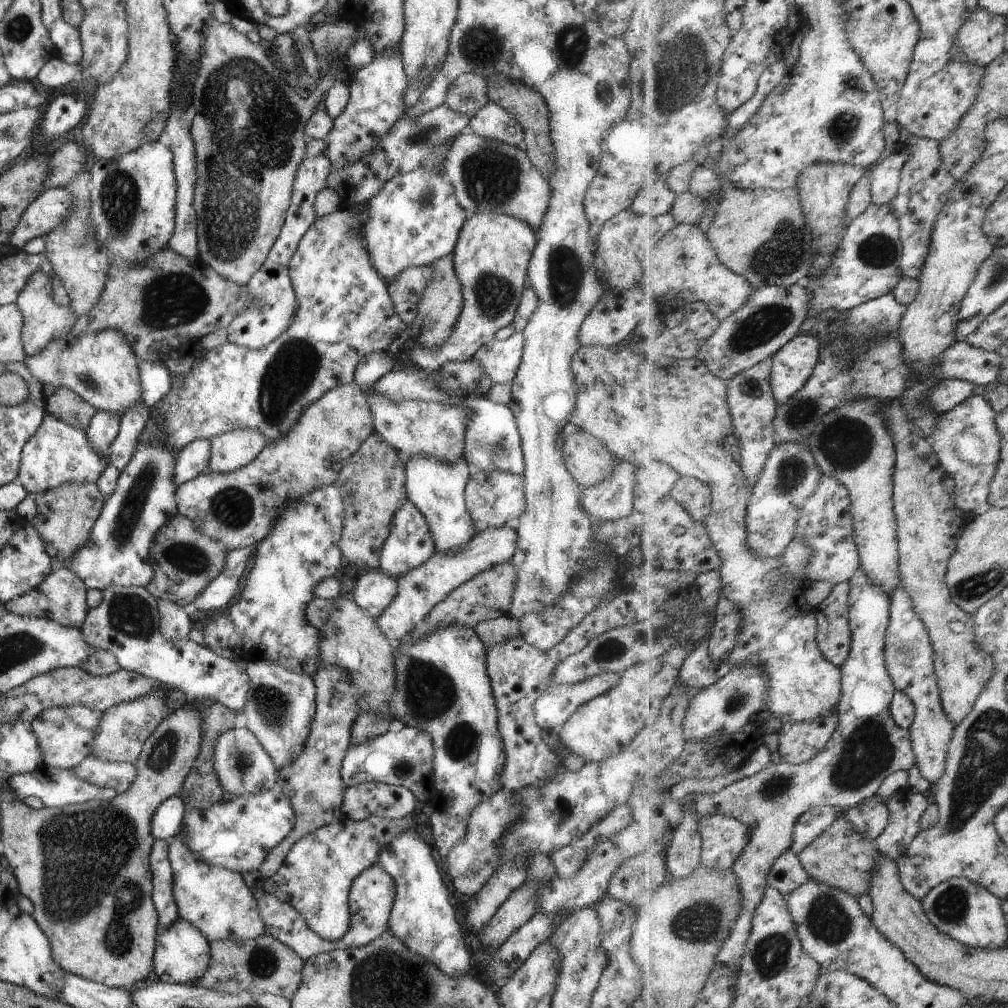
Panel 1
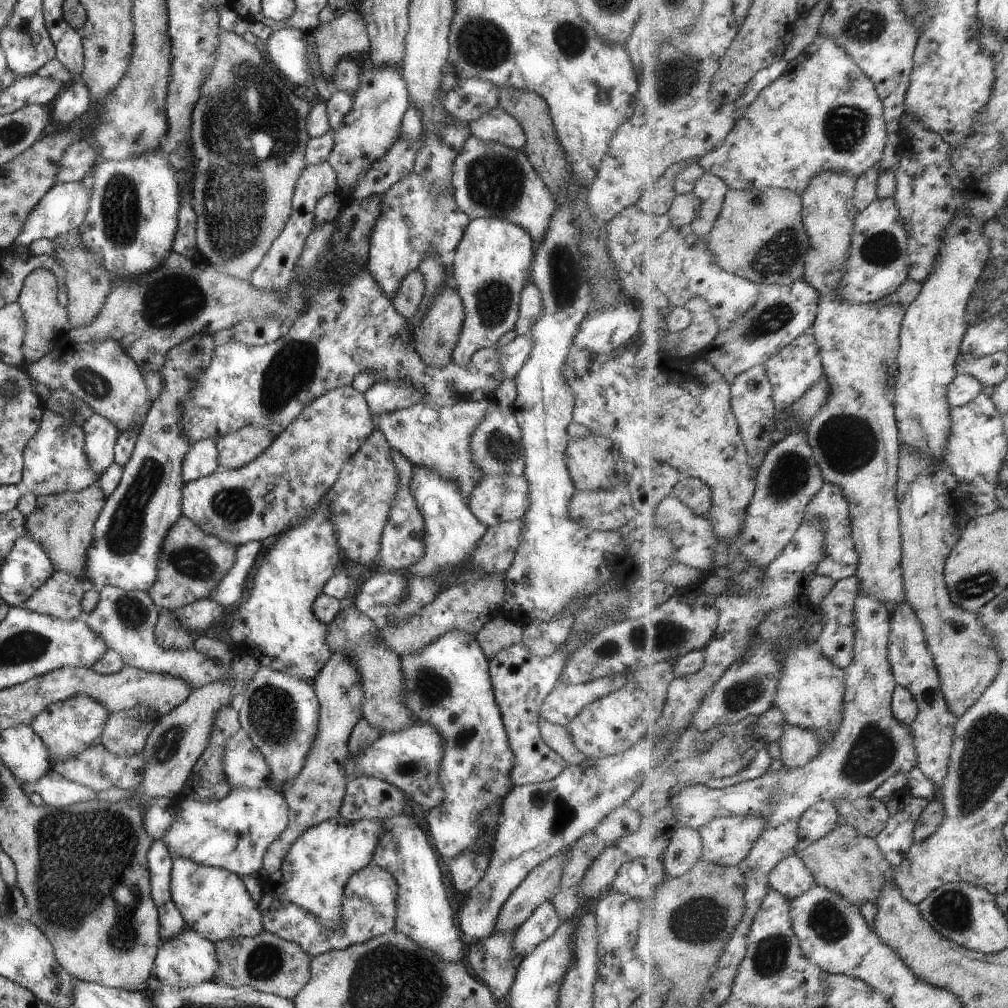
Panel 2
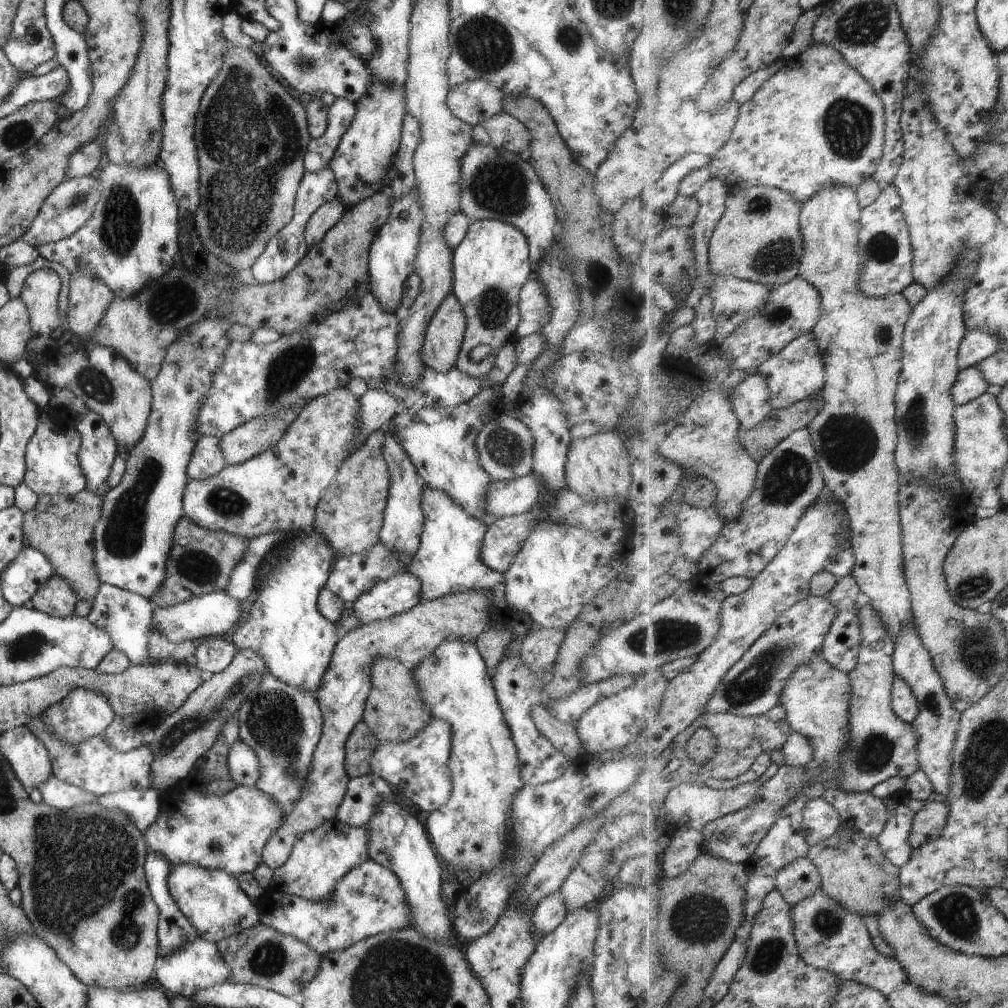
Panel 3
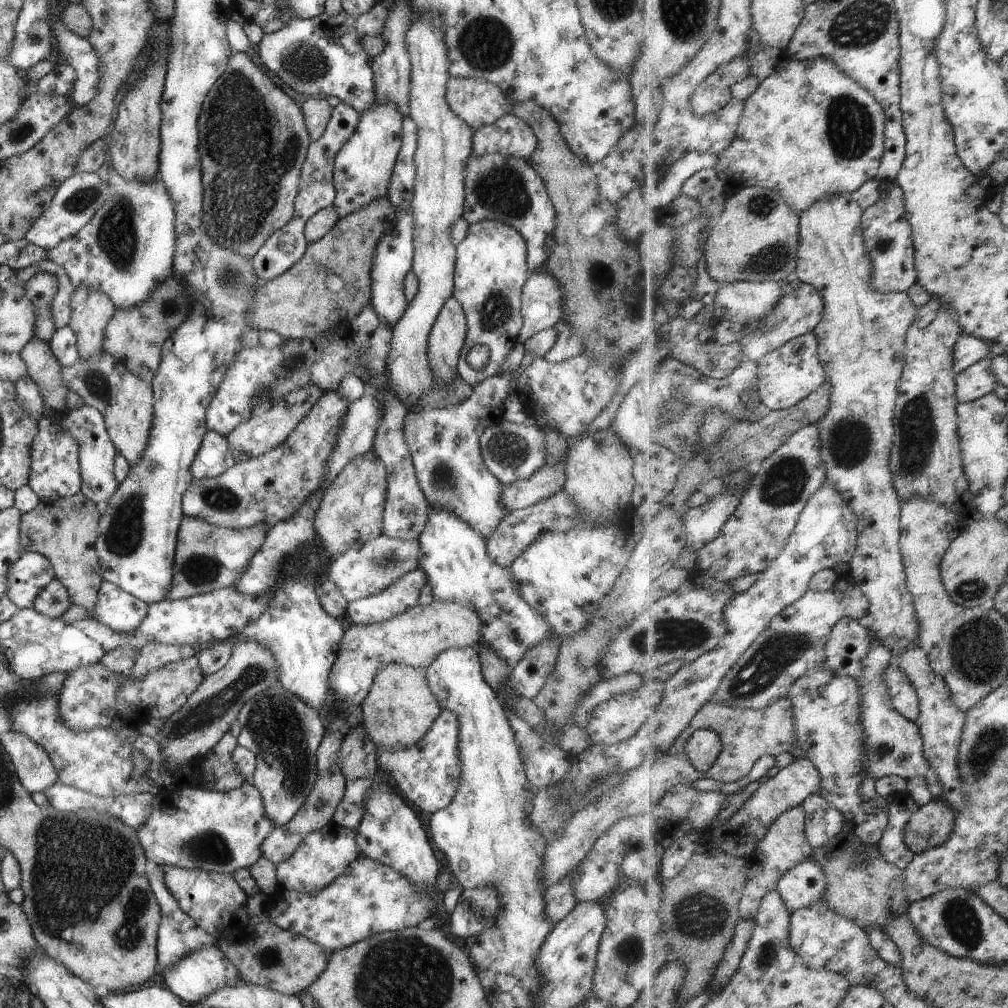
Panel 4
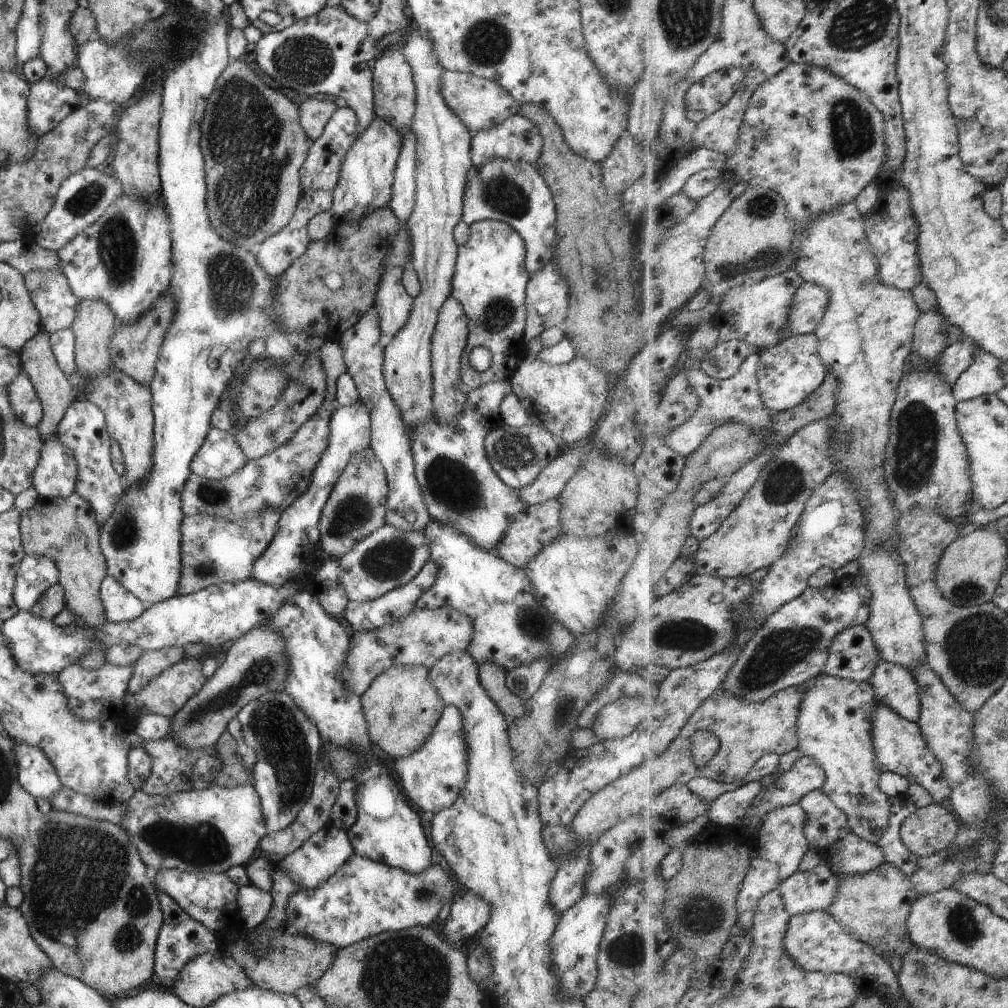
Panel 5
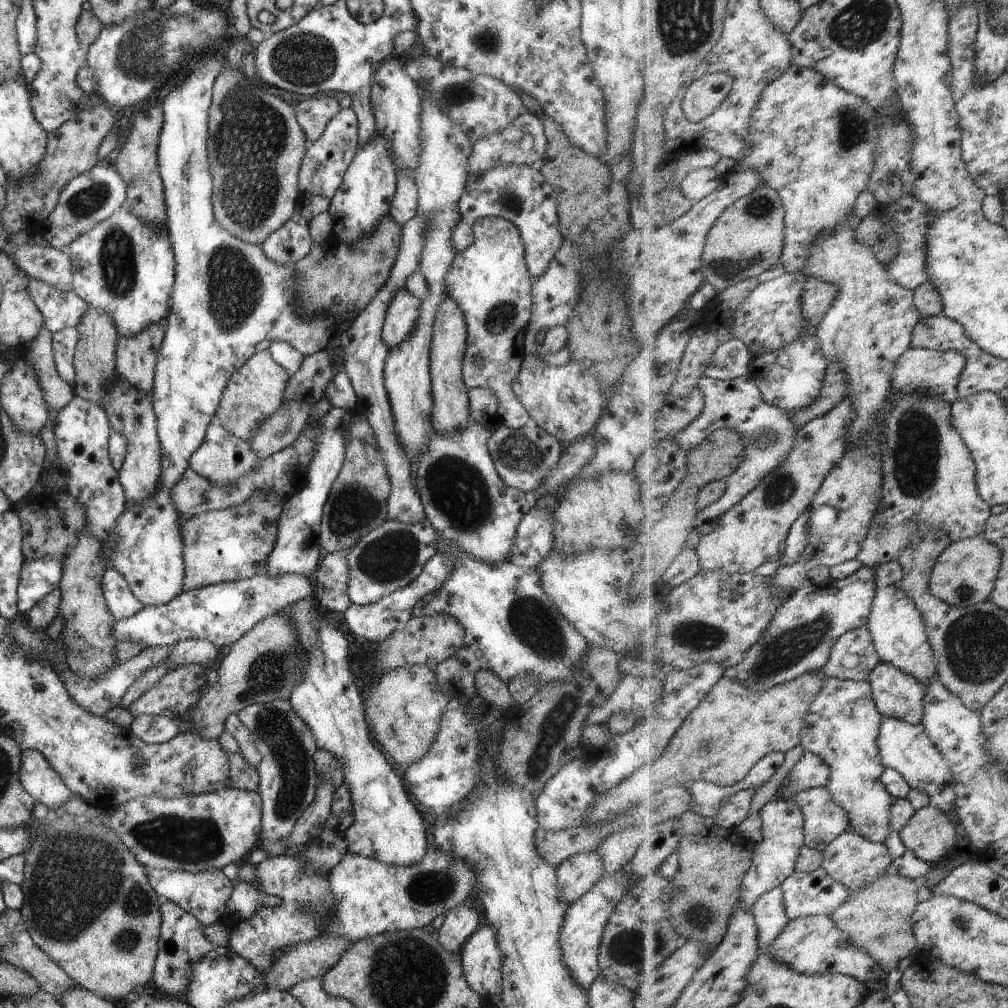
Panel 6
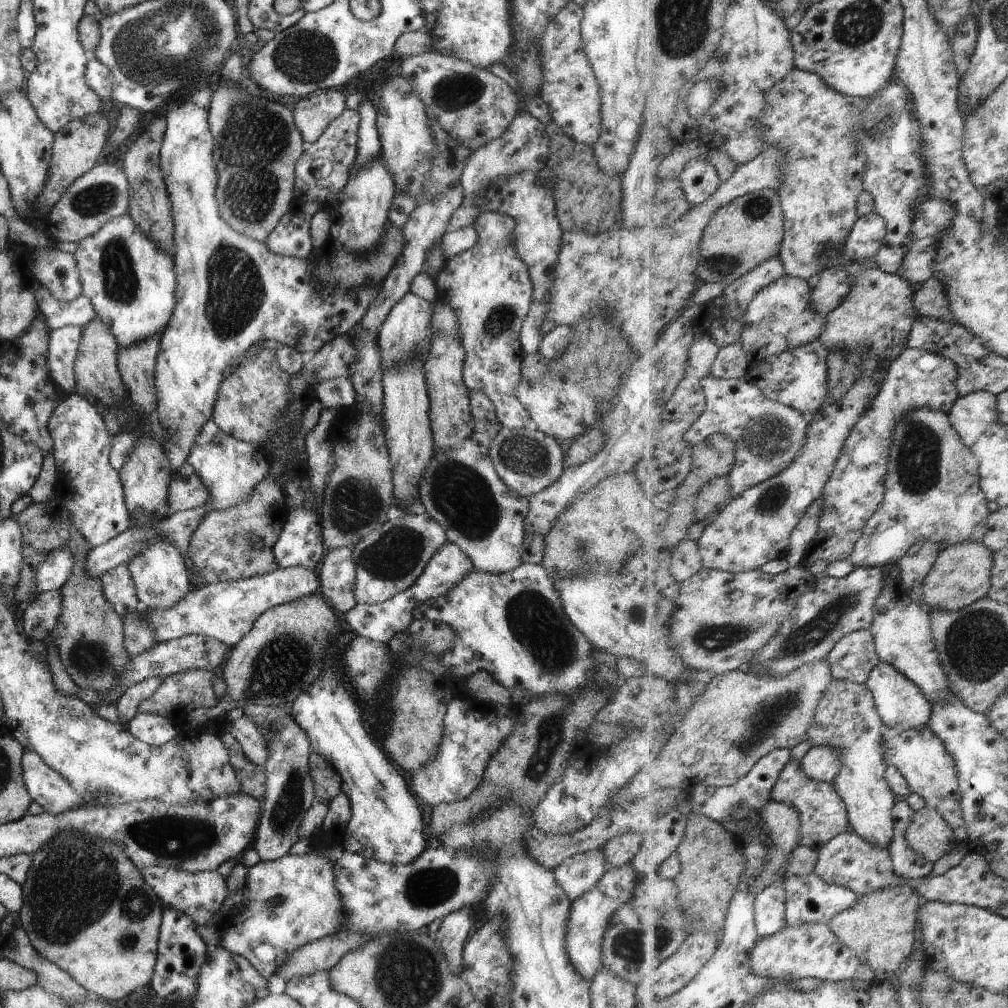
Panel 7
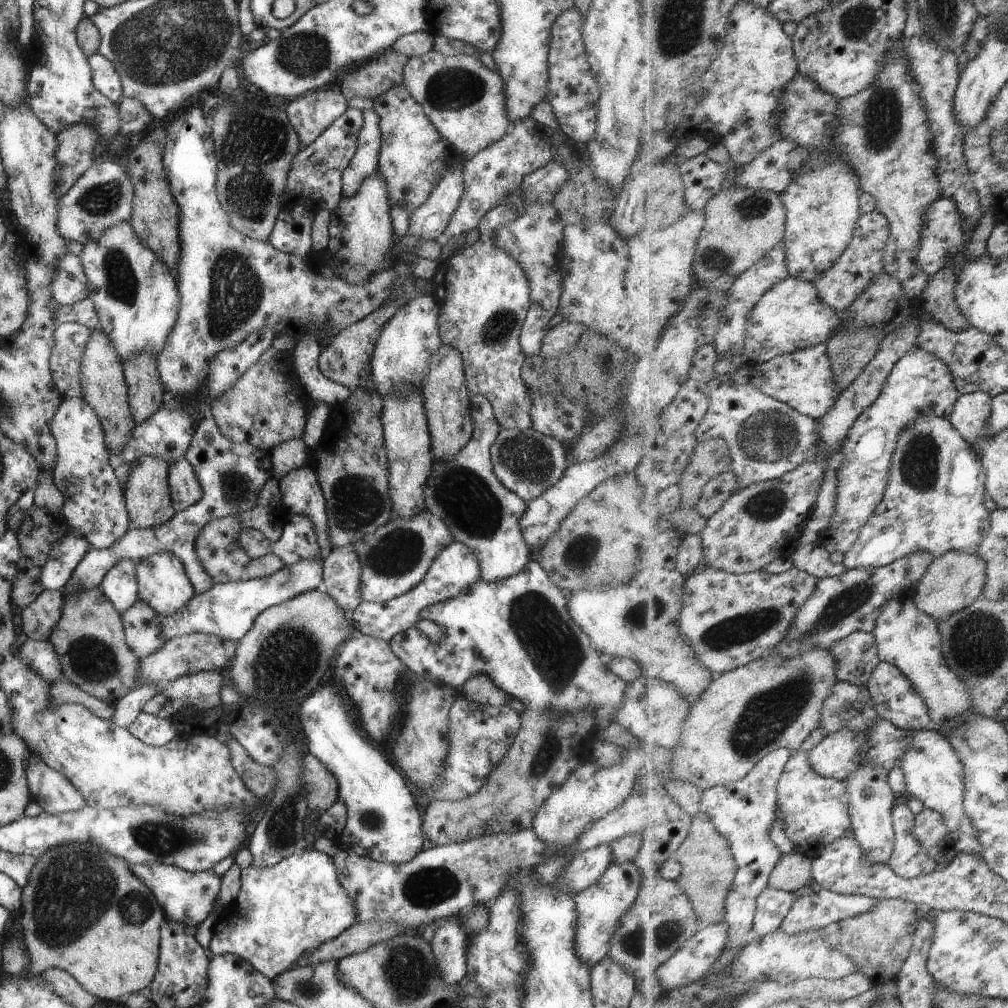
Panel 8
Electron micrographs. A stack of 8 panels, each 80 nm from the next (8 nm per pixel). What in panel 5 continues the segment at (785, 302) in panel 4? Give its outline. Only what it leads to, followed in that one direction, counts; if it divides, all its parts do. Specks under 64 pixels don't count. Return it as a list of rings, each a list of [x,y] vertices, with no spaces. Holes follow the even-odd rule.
[[[805,281],[792,300],[788,333],[808,335],[817,332],[830,303],[830,292],[820,284]]]

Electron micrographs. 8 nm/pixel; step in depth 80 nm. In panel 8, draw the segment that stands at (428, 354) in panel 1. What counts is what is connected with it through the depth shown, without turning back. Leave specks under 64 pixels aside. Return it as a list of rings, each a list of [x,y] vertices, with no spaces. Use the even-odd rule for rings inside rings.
[[[507,205],[491,207],[479,219],[476,229],[478,237],[465,248],[455,252],[449,258],[439,261],[434,274],[429,279],[433,296],[438,302],[436,327],[441,343],[460,352],[464,372],[464,385],[471,395],[483,395],[492,406],[493,416],[500,429],[525,430],[531,426],[528,410],[532,405],[532,396],[522,381],[520,368],[524,361],[518,336],[527,314],[529,285],[520,264],[495,245],[495,229],[509,221],[517,221],[518,212]]]

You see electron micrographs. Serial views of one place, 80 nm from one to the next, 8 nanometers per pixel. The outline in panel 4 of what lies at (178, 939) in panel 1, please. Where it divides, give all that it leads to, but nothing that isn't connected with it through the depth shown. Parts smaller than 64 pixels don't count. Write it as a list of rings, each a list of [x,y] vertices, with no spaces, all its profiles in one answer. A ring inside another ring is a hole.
[[[215,944],[198,948],[186,954],[173,966],[158,972],[162,976],[167,988],[184,1004],[194,1005],[214,990],[241,983],[239,972]]]

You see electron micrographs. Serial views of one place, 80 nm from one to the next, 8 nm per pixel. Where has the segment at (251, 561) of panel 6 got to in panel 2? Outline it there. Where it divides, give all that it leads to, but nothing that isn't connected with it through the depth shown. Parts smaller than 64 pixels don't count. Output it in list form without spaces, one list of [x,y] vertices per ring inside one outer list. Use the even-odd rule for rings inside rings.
[[[179,517],[162,542],[155,582],[148,595],[155,606],[172,611],[197,599],[207,597],[234,565],[236,546],[219,537],[201,532],[187,517]]]

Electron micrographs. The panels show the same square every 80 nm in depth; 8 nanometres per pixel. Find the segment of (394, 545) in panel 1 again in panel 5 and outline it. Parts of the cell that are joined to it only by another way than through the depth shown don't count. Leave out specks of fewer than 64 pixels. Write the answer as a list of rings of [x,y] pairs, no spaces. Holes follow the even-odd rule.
[[[371,307],[353,326],[342,332],[338,346],[341,348],[345,373],[353,379],[359,402],[369,411],[370,447],[386,474],[388,493],[385,501],[385,522],[402,531],[418,531],[423,530],[431,518],[414,477],[414,458],[401,413],[385,388],[382,375],[383,343],[377,312]]]

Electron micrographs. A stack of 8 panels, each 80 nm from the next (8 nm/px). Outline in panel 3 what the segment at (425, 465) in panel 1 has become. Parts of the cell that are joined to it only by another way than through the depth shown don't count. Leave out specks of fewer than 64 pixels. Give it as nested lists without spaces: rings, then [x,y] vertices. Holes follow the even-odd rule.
[[[423,486],[420,507],[424,514],[420,543],[406,568],[420,580],[420,600],[430,601],[443,595],[463,591],[489,591],[492,594],[493,606],[488,608],[491,611],[488,623],[495,627],[510,627],[515,639],[511,639],[505,645],[504,654],[508,657],[518,654],[521,638],[537,625],[533,624],[527,613],[521,611],[518,612],[520,621],[504,619],[503,616],[509,614],[507,612],[509,606],[504,597],[504,573],[491,570],[480,559],[481,545],[487,526],[469,516],[450,496],[439,489]]]

